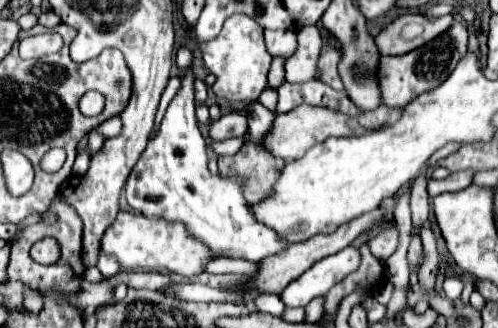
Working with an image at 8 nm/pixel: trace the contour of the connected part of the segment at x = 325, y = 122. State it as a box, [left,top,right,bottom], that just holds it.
[265,105,401,161]

